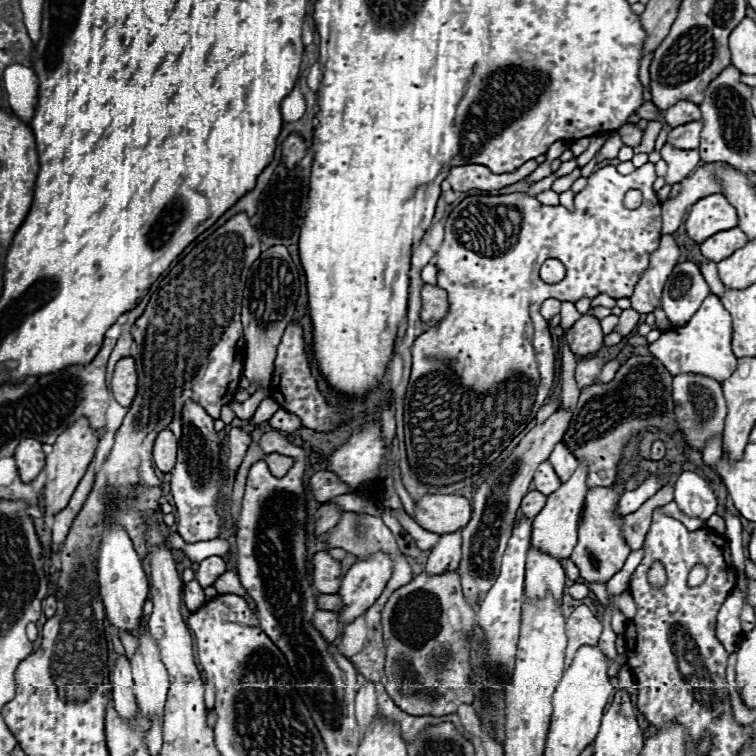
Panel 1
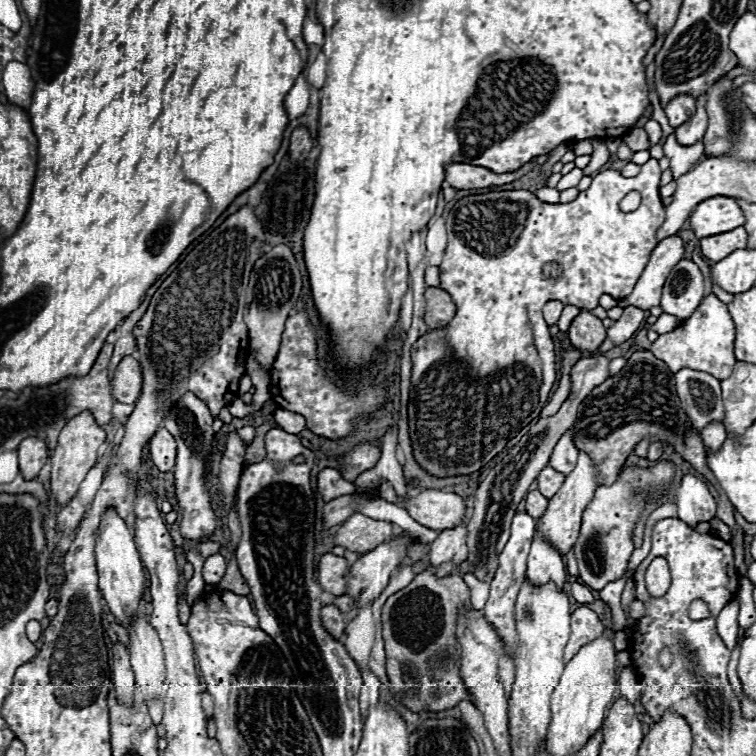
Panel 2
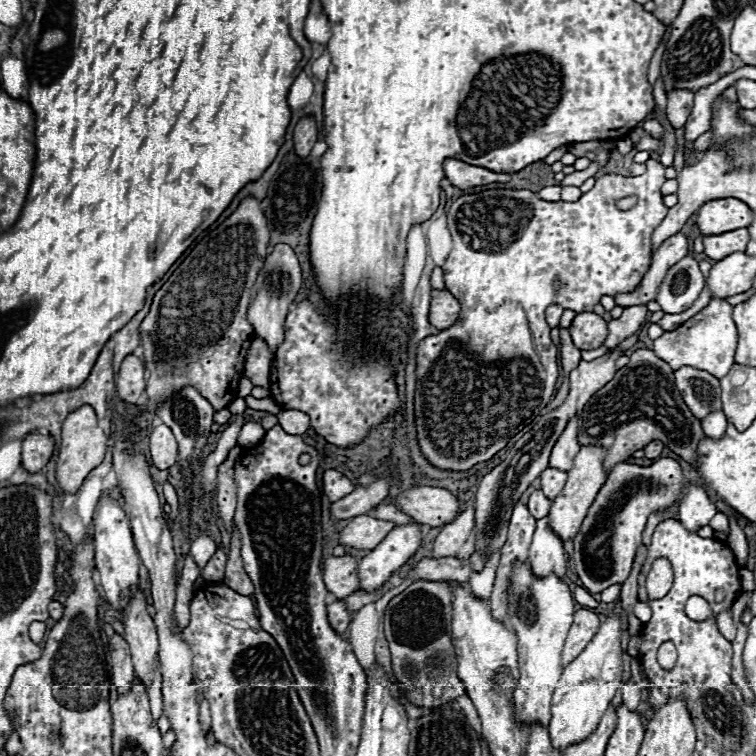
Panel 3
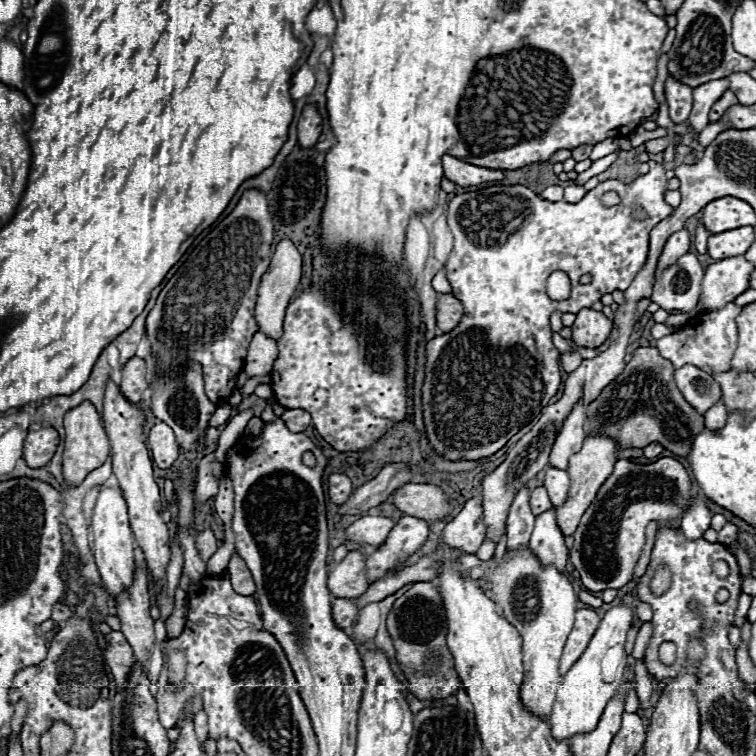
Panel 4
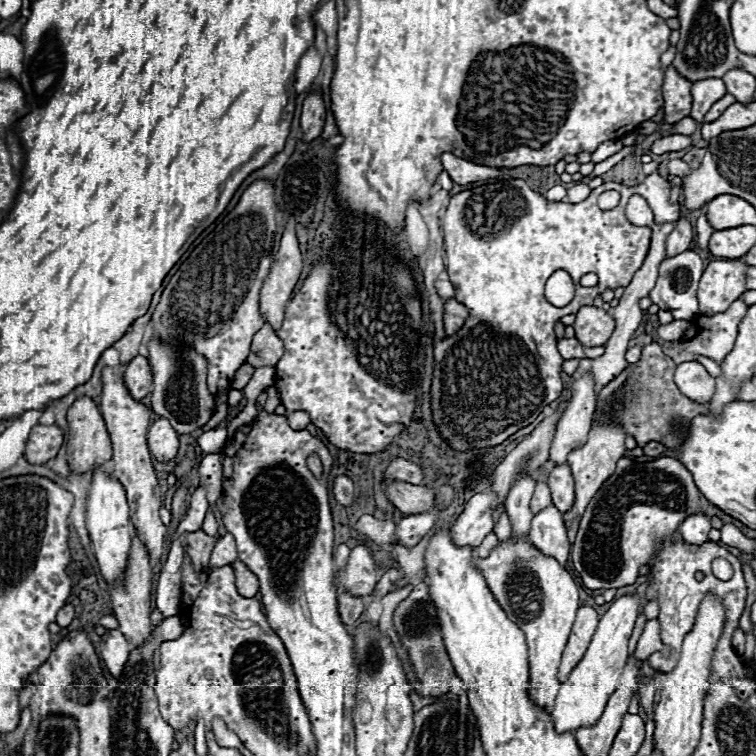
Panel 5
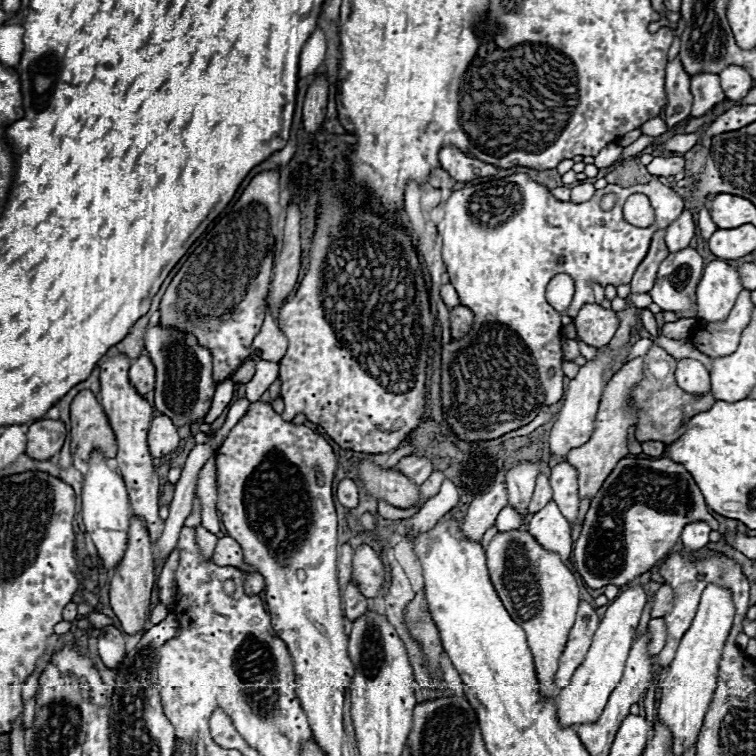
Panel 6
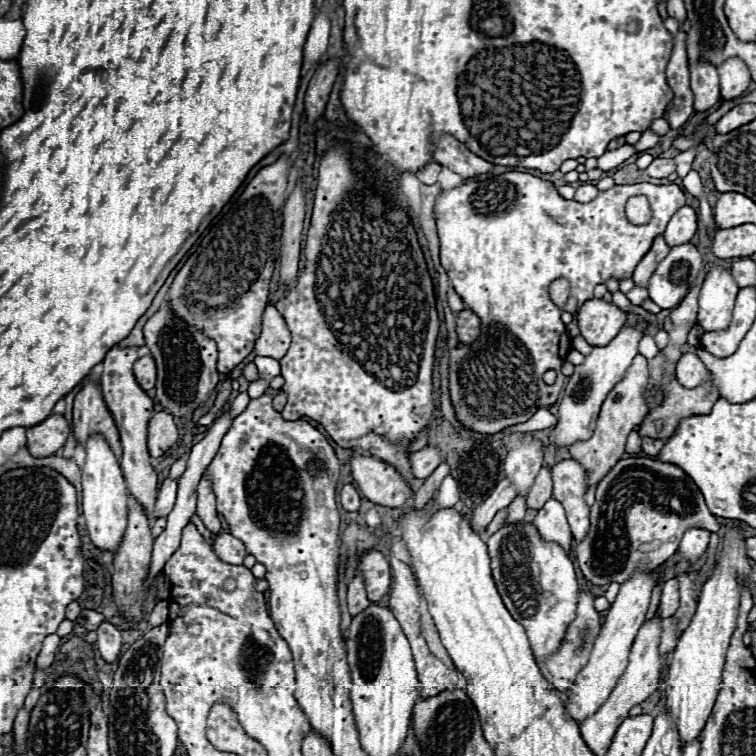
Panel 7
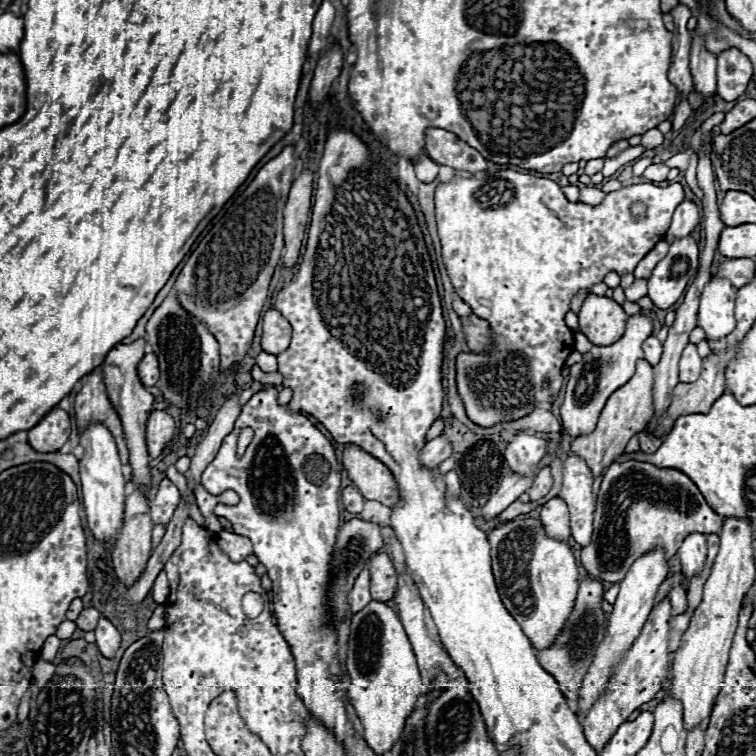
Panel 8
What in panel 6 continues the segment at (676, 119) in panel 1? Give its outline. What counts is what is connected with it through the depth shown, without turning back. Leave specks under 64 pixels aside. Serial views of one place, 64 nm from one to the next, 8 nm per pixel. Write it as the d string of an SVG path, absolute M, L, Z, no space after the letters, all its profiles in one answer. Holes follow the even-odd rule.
M678 58L666 66L666 124L672 128L690 118L692 94L690 94L690 76L684 72Z

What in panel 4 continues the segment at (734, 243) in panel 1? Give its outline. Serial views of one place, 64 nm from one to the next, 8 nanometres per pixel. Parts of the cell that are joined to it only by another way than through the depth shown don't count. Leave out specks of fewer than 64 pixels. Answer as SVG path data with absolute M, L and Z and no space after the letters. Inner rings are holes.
M742 226L742 228L726 230L720 234L712 234L708 238L708 256L718 260L718 258L734 256L734 254L744 254L752 242L754 242L752 226Z

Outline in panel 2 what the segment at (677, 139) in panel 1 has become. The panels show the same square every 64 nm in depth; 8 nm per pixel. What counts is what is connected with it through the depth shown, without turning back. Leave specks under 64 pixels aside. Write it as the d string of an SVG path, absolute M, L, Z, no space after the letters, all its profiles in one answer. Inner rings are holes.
M700 96L696 100L696 114L688 122L684 122L682 126L678 126L674 130L676 142L680 146L694 146L696 142L702 140L702 136L706 132L706 126L708 126L708 118L706 118L704 104L706 104L706 96Z

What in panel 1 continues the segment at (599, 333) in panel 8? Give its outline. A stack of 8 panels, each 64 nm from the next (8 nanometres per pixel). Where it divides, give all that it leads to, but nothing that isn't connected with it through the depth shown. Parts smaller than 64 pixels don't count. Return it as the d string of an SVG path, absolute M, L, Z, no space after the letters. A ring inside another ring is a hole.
M582 316L574 326L564 334L570 350L578 356L584 358L588 354L594 354L602 348L602 328L600 322L594 316Z

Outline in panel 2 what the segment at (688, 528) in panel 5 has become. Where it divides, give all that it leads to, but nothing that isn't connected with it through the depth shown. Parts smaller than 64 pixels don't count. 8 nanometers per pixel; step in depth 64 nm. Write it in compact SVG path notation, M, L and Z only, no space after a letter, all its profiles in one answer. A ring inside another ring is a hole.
M682 476L678 488L676 488L676 504L678 504L678 518L686 524L698 524L698 522L710 522L716 514L716 500L710 494L708 486L692 476Z

